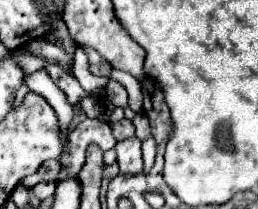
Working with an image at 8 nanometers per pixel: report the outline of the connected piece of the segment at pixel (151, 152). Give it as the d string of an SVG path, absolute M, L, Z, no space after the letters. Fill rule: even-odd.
M147 137L143 141L143 163L145 163L145 171L149 171L153 167L155 161L155 139Z

